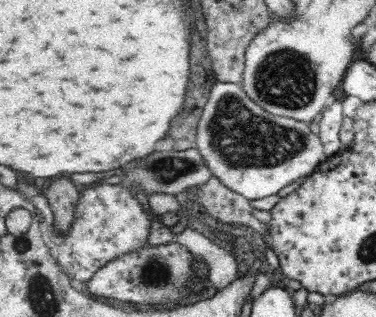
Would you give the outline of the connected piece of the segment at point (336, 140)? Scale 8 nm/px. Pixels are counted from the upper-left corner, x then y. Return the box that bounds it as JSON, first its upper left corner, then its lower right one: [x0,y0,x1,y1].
[318,99,347,158]

